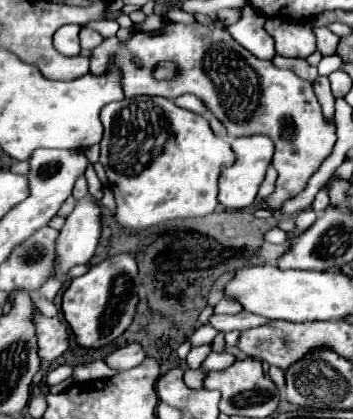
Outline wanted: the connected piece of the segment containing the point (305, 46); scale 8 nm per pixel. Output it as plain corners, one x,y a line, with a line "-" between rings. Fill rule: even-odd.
312,22
300,24
270,24
270,36
276,40
276,50
286,58
306,58
316,50

